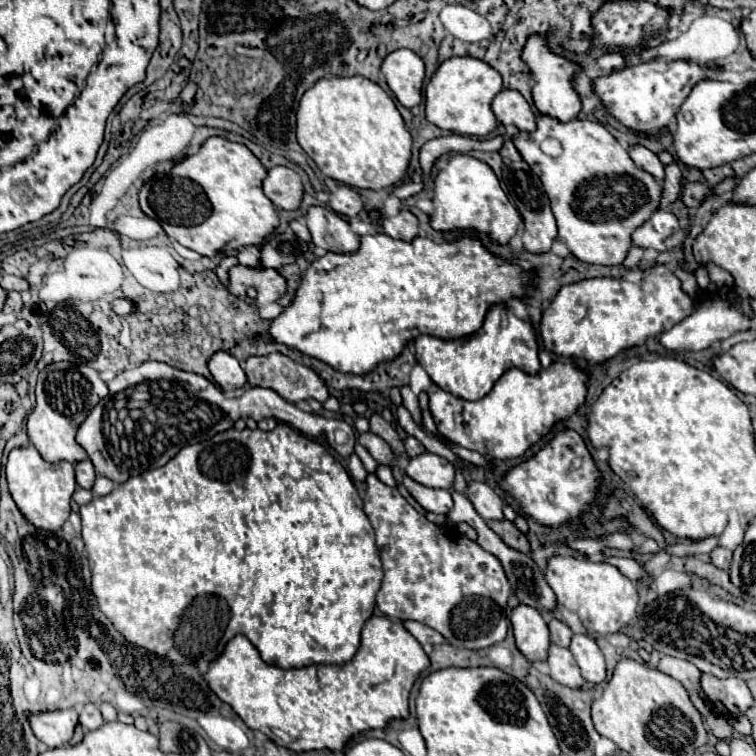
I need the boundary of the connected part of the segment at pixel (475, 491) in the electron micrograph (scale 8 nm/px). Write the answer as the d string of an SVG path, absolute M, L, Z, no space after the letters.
M478 481L470 483L466 489L466 497L472 501L474 509L484 521L504 519L504 513L502 513L504 503L486 483L478 483Z

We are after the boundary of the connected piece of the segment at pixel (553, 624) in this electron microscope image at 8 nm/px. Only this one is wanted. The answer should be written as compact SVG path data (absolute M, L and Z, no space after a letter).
M552 619L548 623L548 627L550 627L550 639L552 639L552 643L556 643L560 647L568 647L568 643L570 643L570 639L574 635L572 629L566 623L558 621L558 619Z

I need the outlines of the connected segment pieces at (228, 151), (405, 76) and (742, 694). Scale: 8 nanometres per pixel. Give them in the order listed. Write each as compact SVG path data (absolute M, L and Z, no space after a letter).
M210 137L196 155L176 163L166 177L154 181L150 205L168 237L200 255L214 257L232 245L262 245L278 227L278 213L262 191L264 177L264 165L248 147L222 137Z
M398 49L390 53L382 63L382 73L400 105L408 109L420 105L424 83L424 61L414 51Z
M702 673L700 683L716 715L730 719L736 715L744 715L746 709L754 705L752 693L742 679L716 679L714 675Z

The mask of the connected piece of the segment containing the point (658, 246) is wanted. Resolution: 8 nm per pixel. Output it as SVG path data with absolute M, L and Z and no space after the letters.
M656 211L642 227L638 227L632 235L634 245L638 247L654 247L656 251L668 251L682 245L686 239L686 231L680 227L678 219L670 211Z

